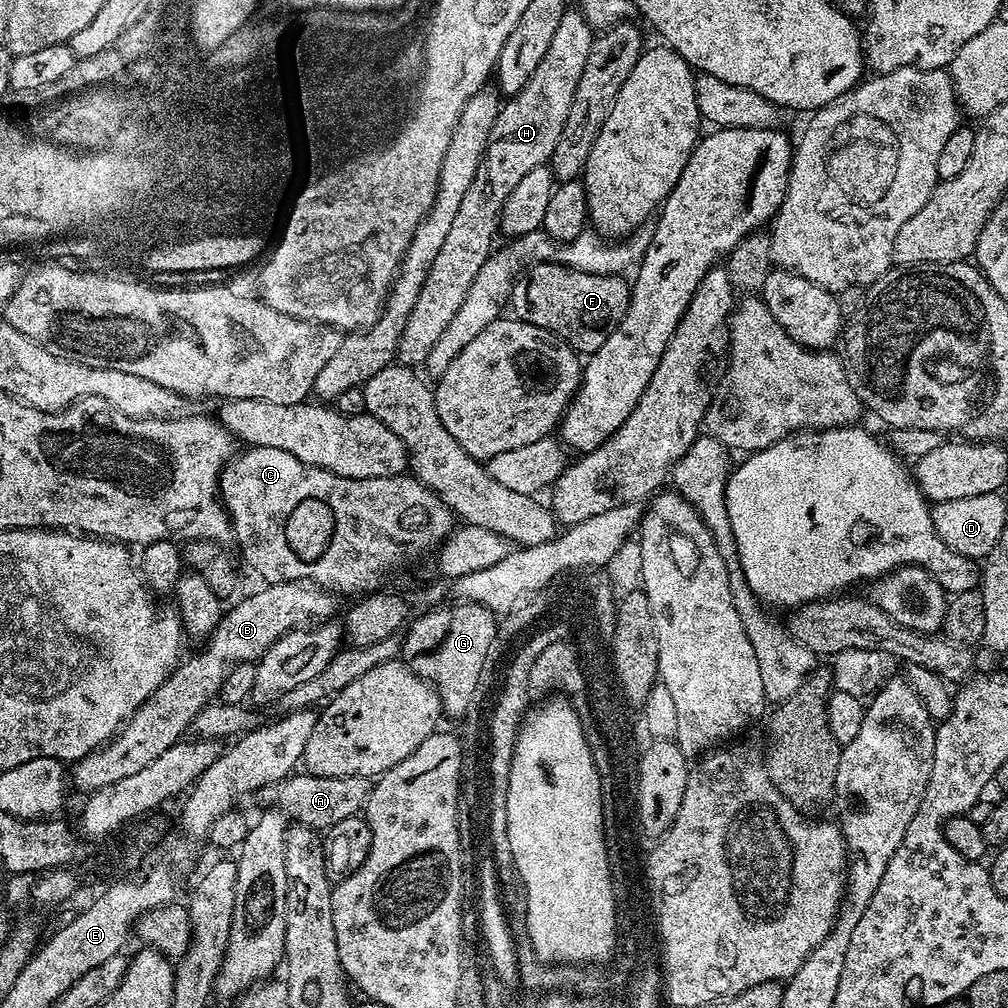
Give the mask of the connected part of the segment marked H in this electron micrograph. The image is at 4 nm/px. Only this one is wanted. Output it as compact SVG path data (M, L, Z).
M565 10L562 14L562 22L558 22L558 30L554 30L554 38L550 38L550 47L542 62L534 74L530 74L530 82L518 90L516 96L507 97L503 101L498 118L494 122L494 130L490 130L490 138L486 142L486 150L482 162L478 166L478 174L474 174L474 182L470 182L470 190L466 190L462 202L458 206L458 214L454 217L454 223L450 225L450 231L442 246L438 249L438 255L434 258L434 266L426 274L426 282L422 282L422 290L418 293L418 300L414 302L414 308L410 310L410 316L406 318L404 333L400 339L398 351L399 363L409 366L423 365L424 359L434 348L434 342L442 336L442 330L450 324L450 318L458 312L458 306L462 306L466 298L466 290L470 290L470 282L474 282L478 270L482 270L482 262L491 256L494 251L492 239L498 236L500 212L504 208L506 198L510 198L510 190L530 174L538 166L548 164L554 154L554 146L558 146L558 138L562 138L562 126L566 126L566 114L570 114L570 102L574 102L574 90L578 90L578 78L582 78L582 69L586 67L586 58L590 58L594 31L586 18L579 10Z

